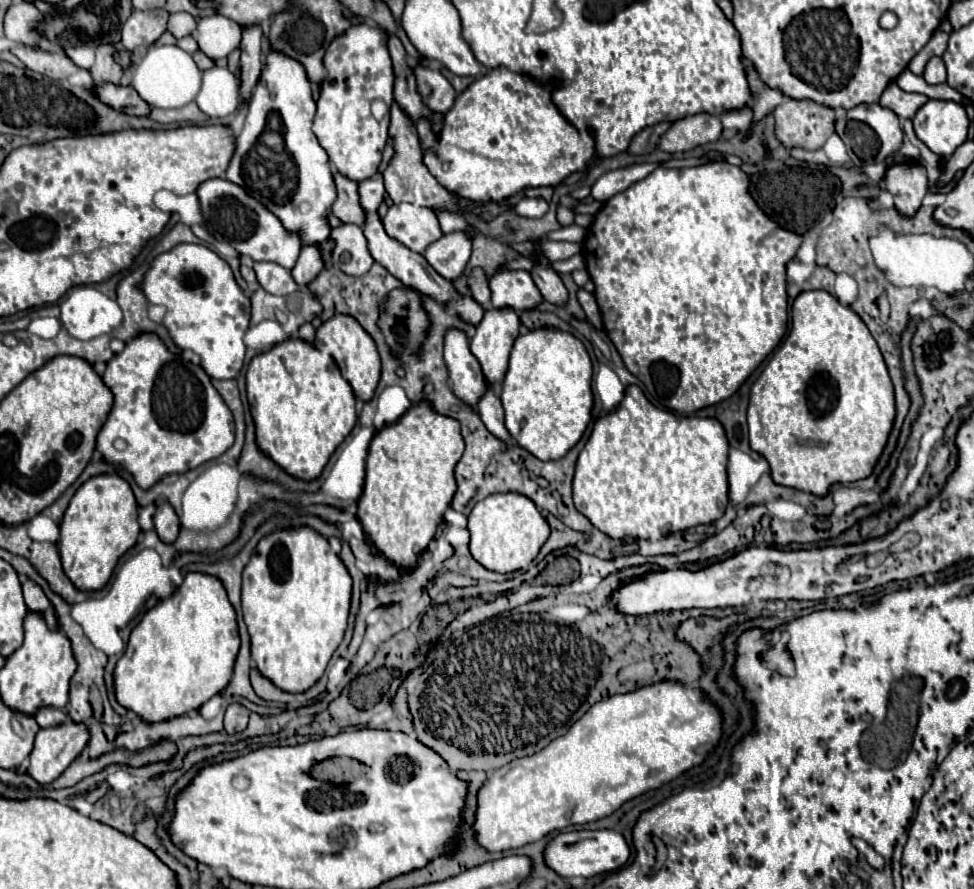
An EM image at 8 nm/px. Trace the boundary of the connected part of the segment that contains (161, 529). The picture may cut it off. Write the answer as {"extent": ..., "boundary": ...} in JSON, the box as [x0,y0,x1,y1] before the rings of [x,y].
{"extent":[155,503,179,543],"boundary":[[[169,503],[157,505],[157,513],[155,513],[155,533],[159,535],[159,539],[163,543],[173,543],[177,539],[179,533],[179,517],[173,511],[173,507]]]}

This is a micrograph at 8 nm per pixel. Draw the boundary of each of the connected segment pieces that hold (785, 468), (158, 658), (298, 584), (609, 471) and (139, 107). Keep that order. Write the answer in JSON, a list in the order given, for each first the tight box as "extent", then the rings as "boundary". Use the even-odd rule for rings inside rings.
[{"extent":[747,291,895,497],"boundary":[[[805,291],[791,307],[791,331],[787,339],[775,349],[765,369],[751,387],[747,425],[749,425],[749,447],[767,459],[771,477],[777,485],[813,493],[825,497],[829,487],[835,483],[853,483],[867,479],[891,433],[895,421],[895,393],[887,373],[885,359],[879,351],[877,341],[871,337],[867,325],[851,309],[843,307],[827,291]],[[833,383],[839,389],[835,409],[825,417],[813,417],[805,399],[809,385]]]},{"extent":[113,573,239,723],"boundary":[[[187,573],[183,585],[169,599],[147,611],[131,631],[127,649],[113,671],[115,697],[119,705],[133,711],[145,723],[163,723],[173,717],[187,715],[191,711],[197,711],[203,703],[219,695],[229,685],[237,651],[239,631],[235,611],[221,581],[201,573]]]},{"extent":[241,527,351,693],"boundary":[[[309,527],[275,531],[259,541],[251,561],[242,573],[241,609],[251,637],[251,659],[263,677],[287,693],[305,693],[311,689],[343,641],[351,603],[351,575],[339,555],[335,555],[325,537]]]},{"extent":[573,385,729,541],"boundary":[[[631,385],[623,403],[595,421],[591,437],[579,453],[573,479],[575,507],[611,539],[655,541],[689,527],[715,523],[727,507],[727,451],[729,443],[717,419],[677,415],[669,409],[653,407],[641,389]]]},{"extent":[93,85,149,115],"boundary":[[[95,85],[93,93],[105,101],[105,105],[123,111],[127,115],[149,115],[149,105],[141,101],[137,91],[133,87],[123,87],[123,85]]]}]

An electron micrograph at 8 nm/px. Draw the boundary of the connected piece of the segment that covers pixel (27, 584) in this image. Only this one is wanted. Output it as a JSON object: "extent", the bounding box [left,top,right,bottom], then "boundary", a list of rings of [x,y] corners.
{"extent":[23,579,51,615],"boundary":[[[23,579],[23,597],[25,597],[25,605],[31,613],[41,613],[43,615],[51,607],[51,603],[45,597],[45,593],[41,591],[41,587],[35,585],[29,579]]]}

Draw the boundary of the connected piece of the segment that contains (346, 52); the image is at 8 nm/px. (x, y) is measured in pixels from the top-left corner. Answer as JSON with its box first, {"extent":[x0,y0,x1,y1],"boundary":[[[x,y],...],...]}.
{"extent":[313,25,393,183],"boundary":[[[353,25],[345,35],[333,39],[325,53],[327,79],[317,101],[317,115],[313,121],[313,133],[319,145],[327,151],[335,169],[359,183],[373,177],[379,169],[381,155],[387,143],[389,115],[377,121],[371,115],[371,101],[381,99],[385,105],[393,101],[393,67],[387,51],[387,35],[379,27]]]}

